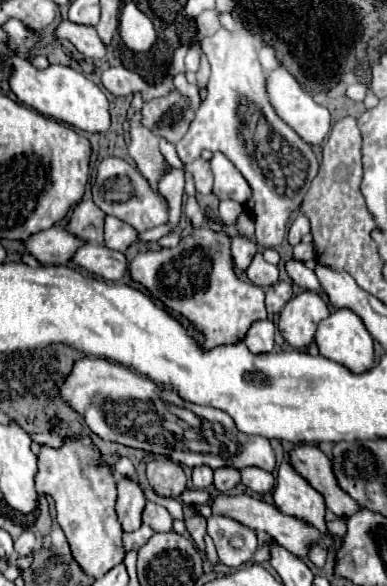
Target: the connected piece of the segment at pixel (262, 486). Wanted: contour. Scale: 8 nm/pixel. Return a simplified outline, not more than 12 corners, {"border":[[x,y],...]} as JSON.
{"border":[[244,468],[242,484],[254,494],[274,488],[274,476],[262,468]]}

